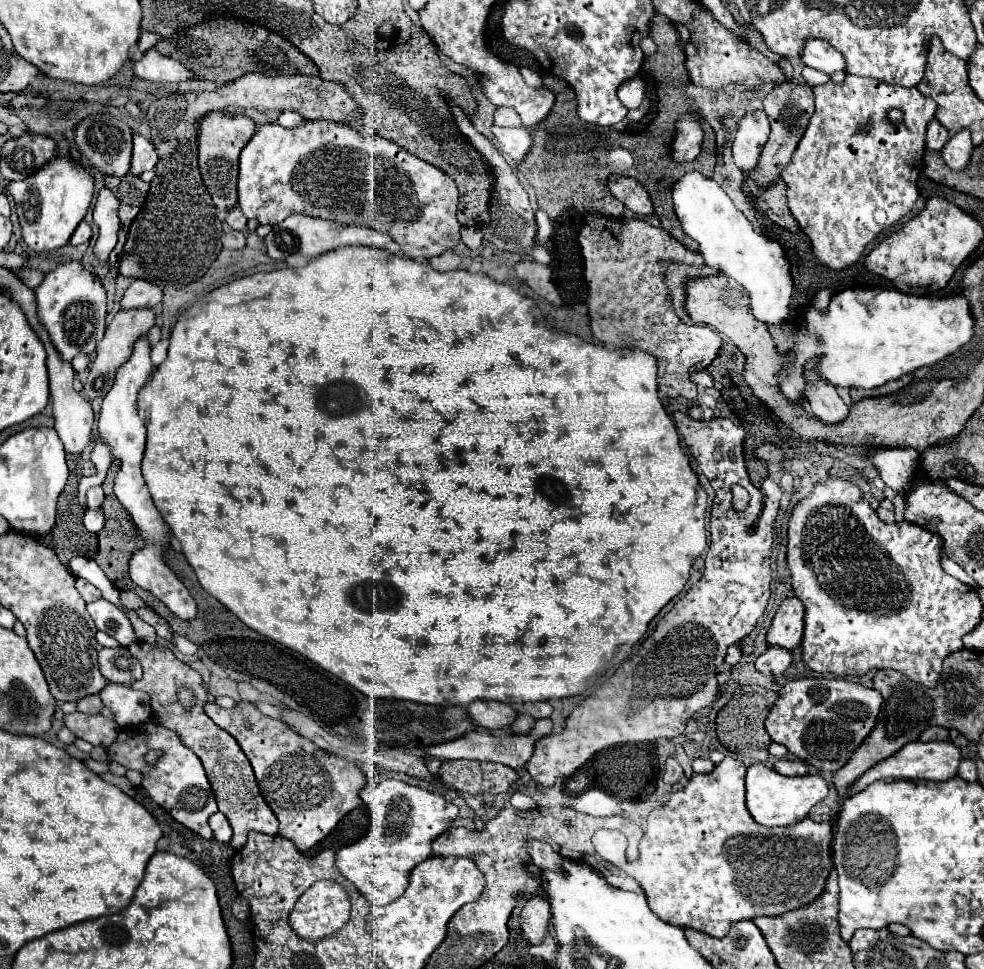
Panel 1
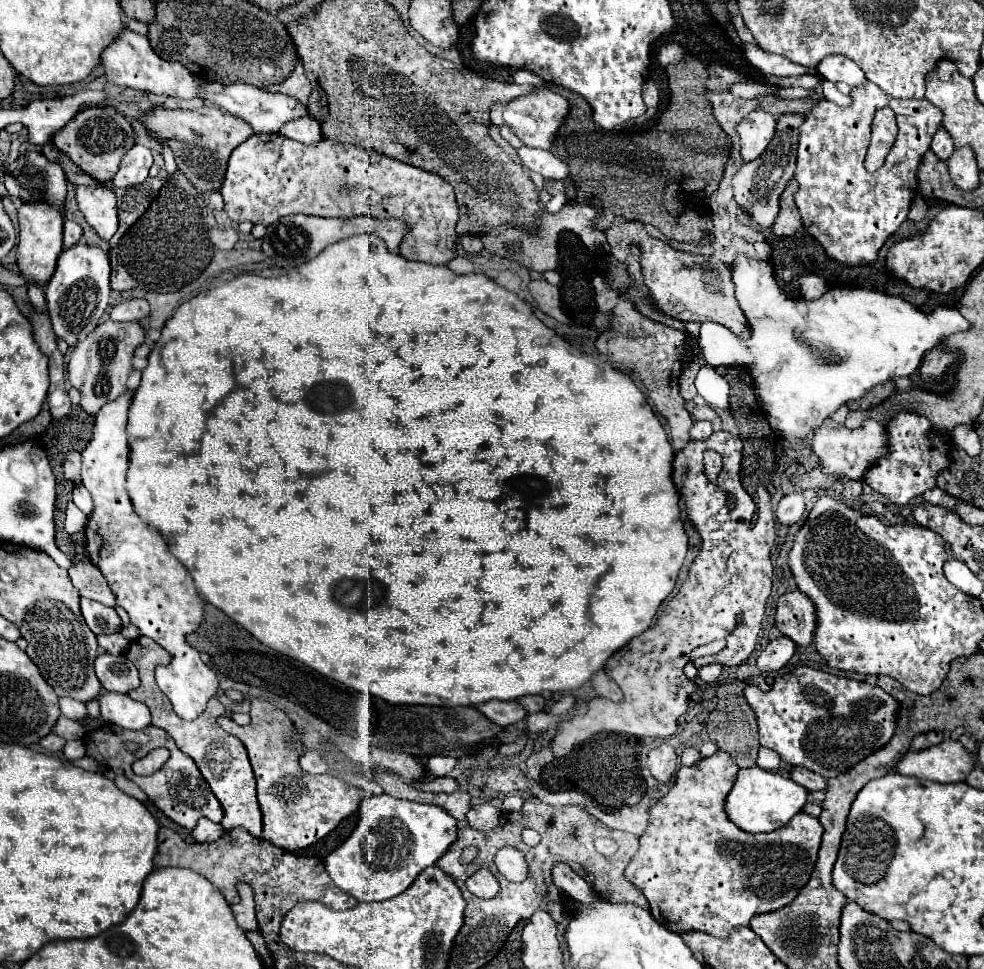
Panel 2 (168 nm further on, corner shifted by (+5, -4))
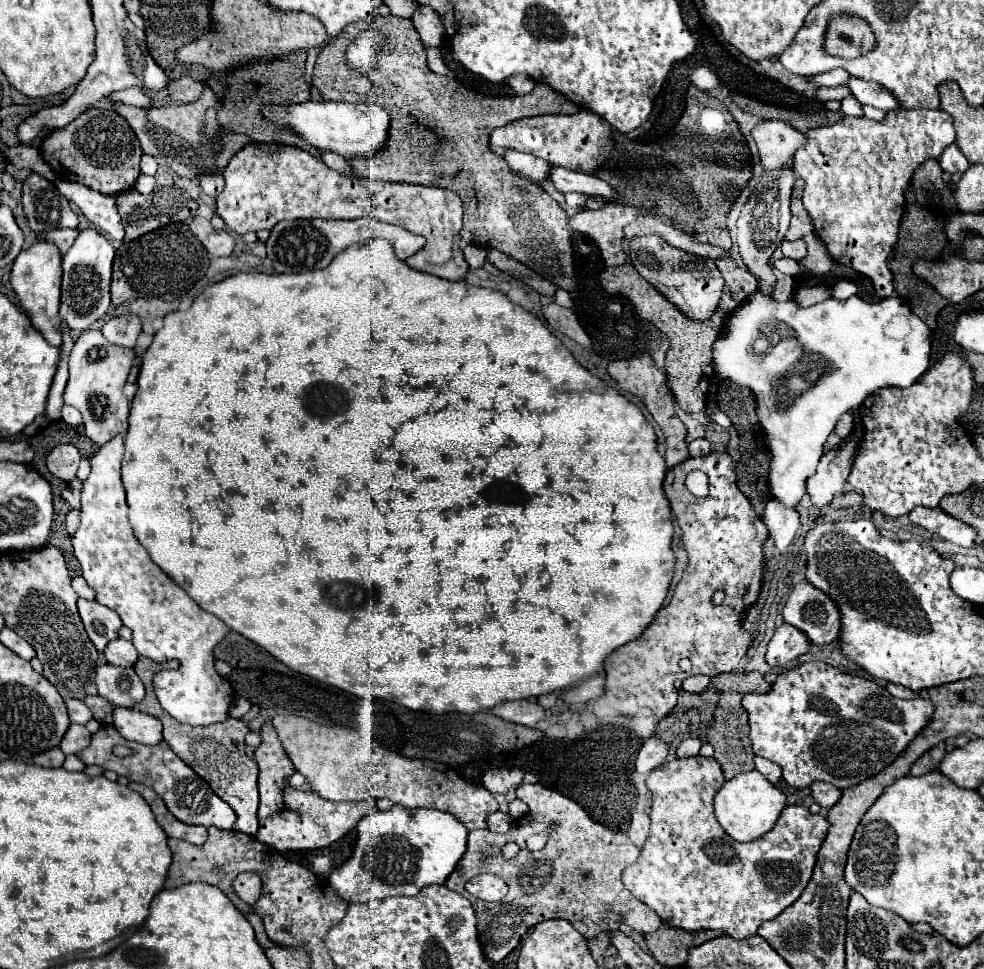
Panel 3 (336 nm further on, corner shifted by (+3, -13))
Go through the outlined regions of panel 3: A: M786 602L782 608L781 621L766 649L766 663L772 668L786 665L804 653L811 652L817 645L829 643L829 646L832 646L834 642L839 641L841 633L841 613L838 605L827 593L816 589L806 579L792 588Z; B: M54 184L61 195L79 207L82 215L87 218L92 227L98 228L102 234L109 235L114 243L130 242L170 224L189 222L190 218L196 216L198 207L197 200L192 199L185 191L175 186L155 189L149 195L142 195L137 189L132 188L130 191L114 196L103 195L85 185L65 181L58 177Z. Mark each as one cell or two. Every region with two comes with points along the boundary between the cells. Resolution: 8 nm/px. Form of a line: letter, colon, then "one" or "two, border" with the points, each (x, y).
A: two, border (781, 621), (783, 620), (795, 625), (813, 647)
B: two, border (116, 196), (115, 206), (123, 226), (122, 241)

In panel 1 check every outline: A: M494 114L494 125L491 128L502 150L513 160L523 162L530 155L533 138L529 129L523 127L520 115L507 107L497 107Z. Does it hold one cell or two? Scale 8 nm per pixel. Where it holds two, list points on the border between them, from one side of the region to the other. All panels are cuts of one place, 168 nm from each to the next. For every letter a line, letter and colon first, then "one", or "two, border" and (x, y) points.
A: two, border (494, 125), (508, 126), (522, 127)

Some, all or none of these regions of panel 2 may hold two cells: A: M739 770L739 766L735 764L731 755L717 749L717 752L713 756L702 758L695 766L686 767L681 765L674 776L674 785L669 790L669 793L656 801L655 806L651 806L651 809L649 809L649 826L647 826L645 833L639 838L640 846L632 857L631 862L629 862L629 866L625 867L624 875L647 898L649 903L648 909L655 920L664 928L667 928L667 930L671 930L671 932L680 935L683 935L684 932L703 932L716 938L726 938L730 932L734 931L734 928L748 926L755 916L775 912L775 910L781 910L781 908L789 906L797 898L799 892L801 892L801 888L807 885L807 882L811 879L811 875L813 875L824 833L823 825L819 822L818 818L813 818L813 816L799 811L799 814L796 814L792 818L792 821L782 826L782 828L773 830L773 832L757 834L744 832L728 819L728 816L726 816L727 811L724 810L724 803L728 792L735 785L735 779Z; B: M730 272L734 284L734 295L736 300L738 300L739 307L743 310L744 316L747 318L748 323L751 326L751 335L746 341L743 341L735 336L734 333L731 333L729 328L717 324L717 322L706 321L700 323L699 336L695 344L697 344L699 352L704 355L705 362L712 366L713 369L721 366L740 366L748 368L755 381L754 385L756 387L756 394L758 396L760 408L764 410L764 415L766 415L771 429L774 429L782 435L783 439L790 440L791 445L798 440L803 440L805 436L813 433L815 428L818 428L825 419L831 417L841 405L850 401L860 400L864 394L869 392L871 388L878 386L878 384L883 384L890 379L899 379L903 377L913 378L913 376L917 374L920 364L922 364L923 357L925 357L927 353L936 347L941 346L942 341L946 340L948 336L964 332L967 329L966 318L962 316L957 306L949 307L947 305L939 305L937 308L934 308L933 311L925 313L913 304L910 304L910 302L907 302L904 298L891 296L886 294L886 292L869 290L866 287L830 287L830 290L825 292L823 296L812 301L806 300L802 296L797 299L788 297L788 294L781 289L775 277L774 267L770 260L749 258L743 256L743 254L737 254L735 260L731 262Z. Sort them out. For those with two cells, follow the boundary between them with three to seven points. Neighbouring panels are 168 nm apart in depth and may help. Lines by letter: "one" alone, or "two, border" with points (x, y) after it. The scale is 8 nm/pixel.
A: one
B: one

